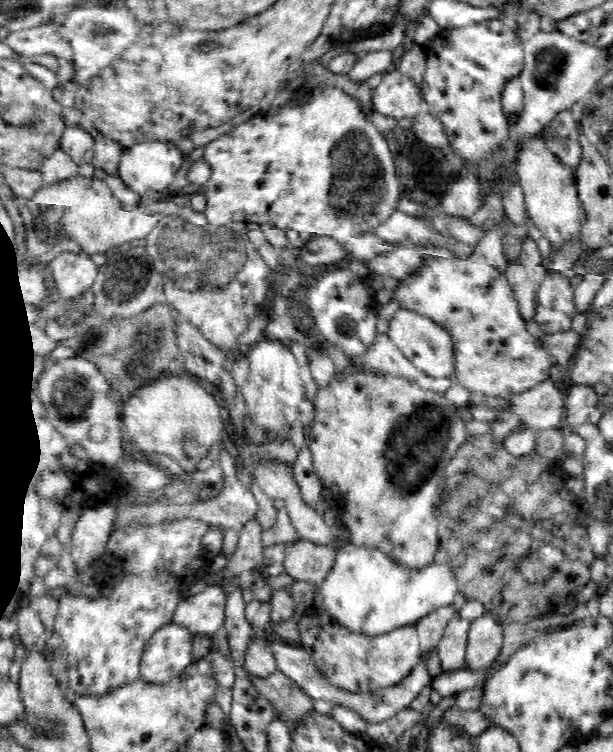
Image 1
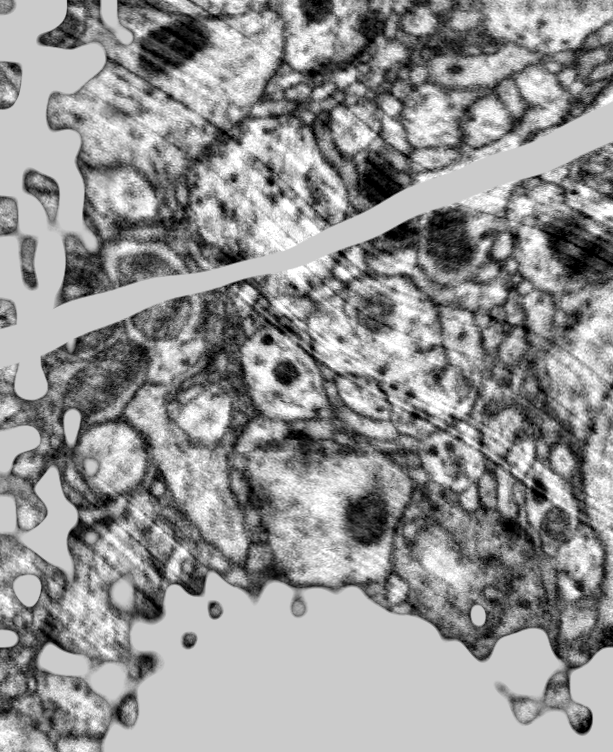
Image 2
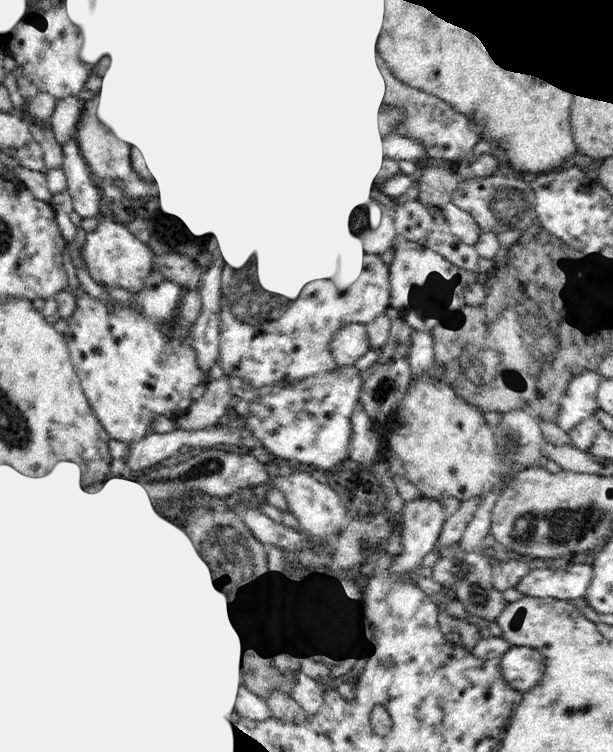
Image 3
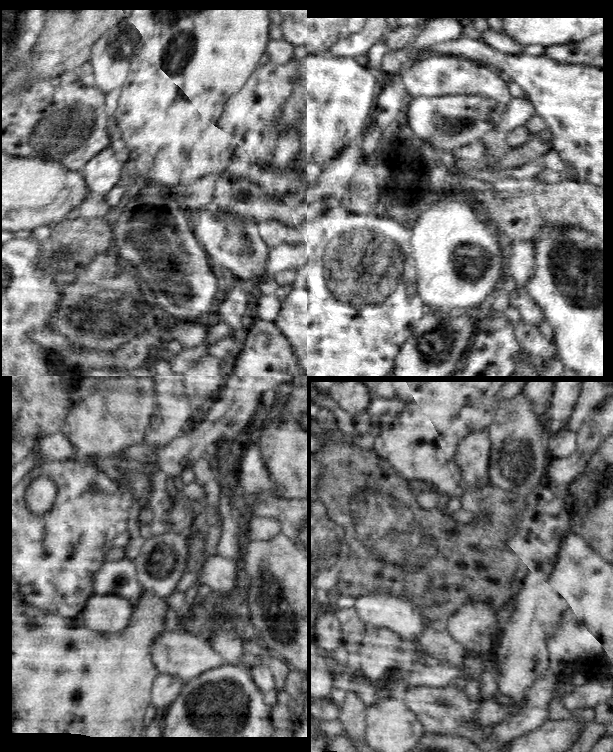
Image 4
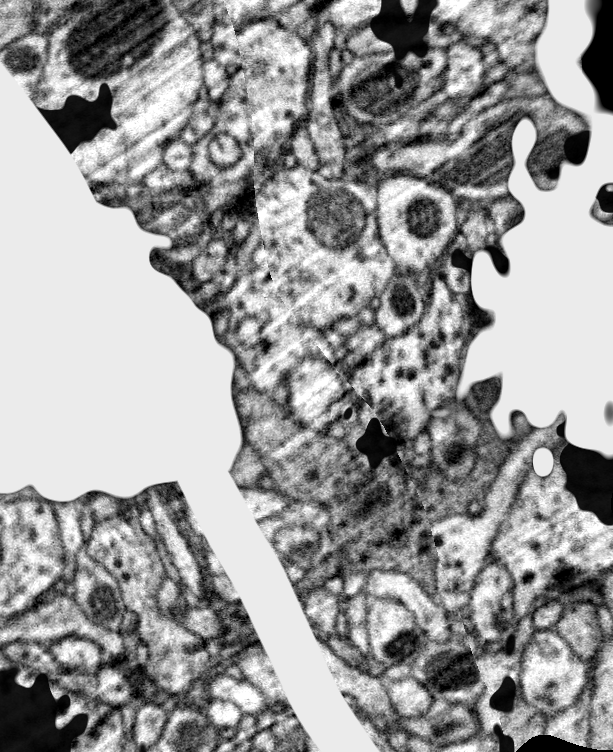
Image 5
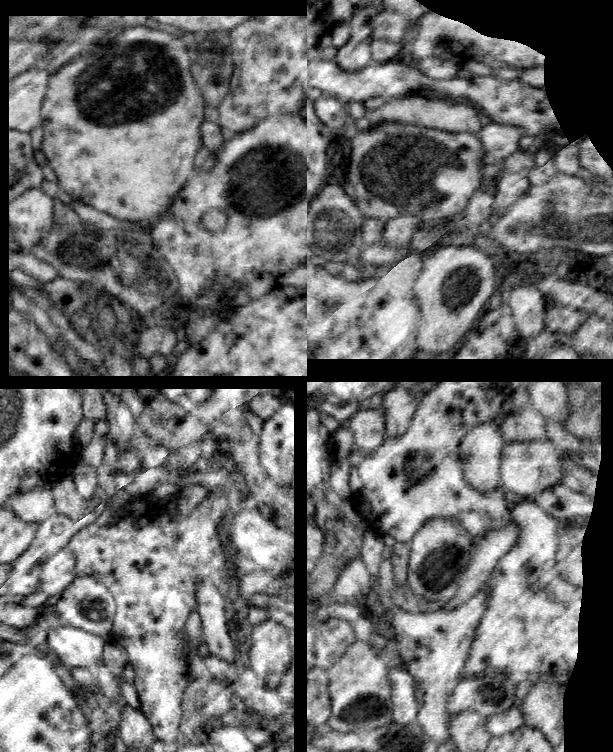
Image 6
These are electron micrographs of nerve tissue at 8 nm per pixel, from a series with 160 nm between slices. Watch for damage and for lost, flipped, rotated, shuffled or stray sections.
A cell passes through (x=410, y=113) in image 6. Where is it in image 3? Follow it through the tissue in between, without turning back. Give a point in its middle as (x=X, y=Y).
(x=104, y=137)

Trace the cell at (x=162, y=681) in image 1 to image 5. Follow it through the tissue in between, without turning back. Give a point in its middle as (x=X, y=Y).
(x=75, y=655)

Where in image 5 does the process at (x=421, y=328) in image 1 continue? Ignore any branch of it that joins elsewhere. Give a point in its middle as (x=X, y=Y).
(x=315, y=396)

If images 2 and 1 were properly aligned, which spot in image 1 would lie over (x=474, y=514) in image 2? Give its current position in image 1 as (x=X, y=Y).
(x=516, y=459)

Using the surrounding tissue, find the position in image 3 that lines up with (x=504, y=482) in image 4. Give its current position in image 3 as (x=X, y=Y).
(x=500, y=213)

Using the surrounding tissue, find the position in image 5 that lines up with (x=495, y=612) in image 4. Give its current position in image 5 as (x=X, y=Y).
(x=470, y=549)

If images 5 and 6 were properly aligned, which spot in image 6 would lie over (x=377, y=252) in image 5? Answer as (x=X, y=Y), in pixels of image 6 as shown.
(x=405, y=331)

